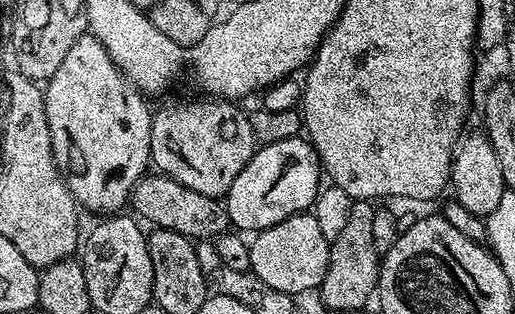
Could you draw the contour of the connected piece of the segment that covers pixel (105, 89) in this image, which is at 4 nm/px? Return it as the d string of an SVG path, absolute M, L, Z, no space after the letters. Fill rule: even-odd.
M88 32L71 44L71 52L67 52L63 64L59 64L44 83L43 93L53 159L78 207L98 210L101 216L113 216L124 211L121 209L130 201L138 180L151 166L153 114L145 103L146 95L115 65L101 41Z

